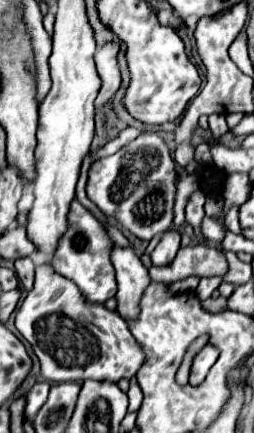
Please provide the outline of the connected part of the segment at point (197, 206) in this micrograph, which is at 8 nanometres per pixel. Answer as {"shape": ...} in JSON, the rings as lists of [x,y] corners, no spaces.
{"shape":[[[201,191],[193,193],[185,208],[185,220],[192,225],[194,233],[199,237],[200,244],[205,244],[207,238],[201,231],[201,221],[205,216],[204,204],[206,196]]]}

